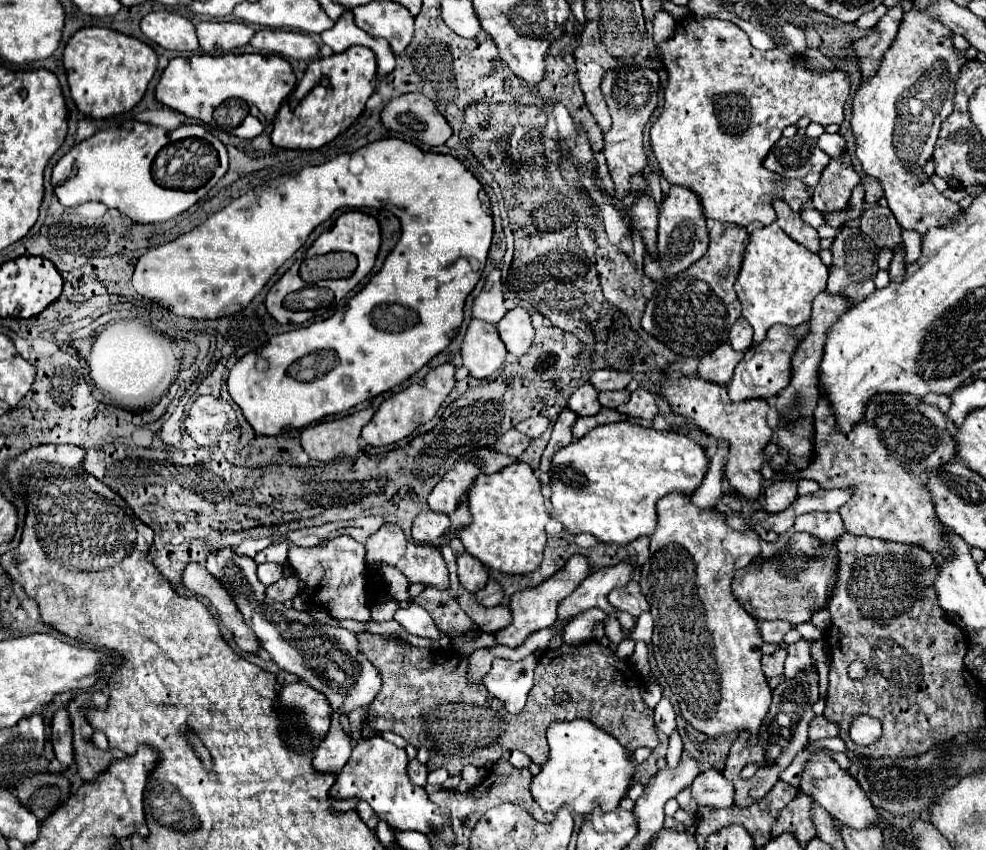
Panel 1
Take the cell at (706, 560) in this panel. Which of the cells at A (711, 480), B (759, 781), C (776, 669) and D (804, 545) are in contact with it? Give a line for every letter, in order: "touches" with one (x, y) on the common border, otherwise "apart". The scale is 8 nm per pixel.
A: touches (700, 507)
B: touches (760, 726)
C: touches (762, 668)
D: touches (737, 599)

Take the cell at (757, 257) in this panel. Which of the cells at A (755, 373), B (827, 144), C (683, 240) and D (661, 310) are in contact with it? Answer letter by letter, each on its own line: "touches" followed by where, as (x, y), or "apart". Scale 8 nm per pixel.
A: touches (782, 325)
B: apart
C: apart
D: touches (738, 274)

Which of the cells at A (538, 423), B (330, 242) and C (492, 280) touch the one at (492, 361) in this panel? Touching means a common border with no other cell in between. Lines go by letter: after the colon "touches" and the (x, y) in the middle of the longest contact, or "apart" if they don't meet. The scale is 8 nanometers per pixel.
A: apart
B: apart
C: touches (484, 320)

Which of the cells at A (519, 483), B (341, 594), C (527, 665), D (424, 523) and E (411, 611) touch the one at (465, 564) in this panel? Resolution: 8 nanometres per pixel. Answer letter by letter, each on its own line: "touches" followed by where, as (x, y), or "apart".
A: touches (477, 559)
B: apart
C: apart
D: apart
E: apart

